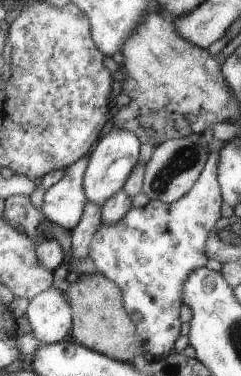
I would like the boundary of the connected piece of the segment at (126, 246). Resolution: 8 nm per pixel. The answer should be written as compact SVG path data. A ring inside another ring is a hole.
M212 150L191 190L179 200L172 203L149 201L142 208L132 207L119 222L103 223L92 242L91 258L93 258L99 273L109 277L123 290L124 307L136 324L139 336L145 344L145 350L154 358L161 358L174 350L176 340L180 338L179 319L180 308L183 304L182 286L185 279L196 268L206 266L206 244L209 234L215 230L216 222L221 217L221 206L224 197L217 184L217 171L220 156L219 151Z

